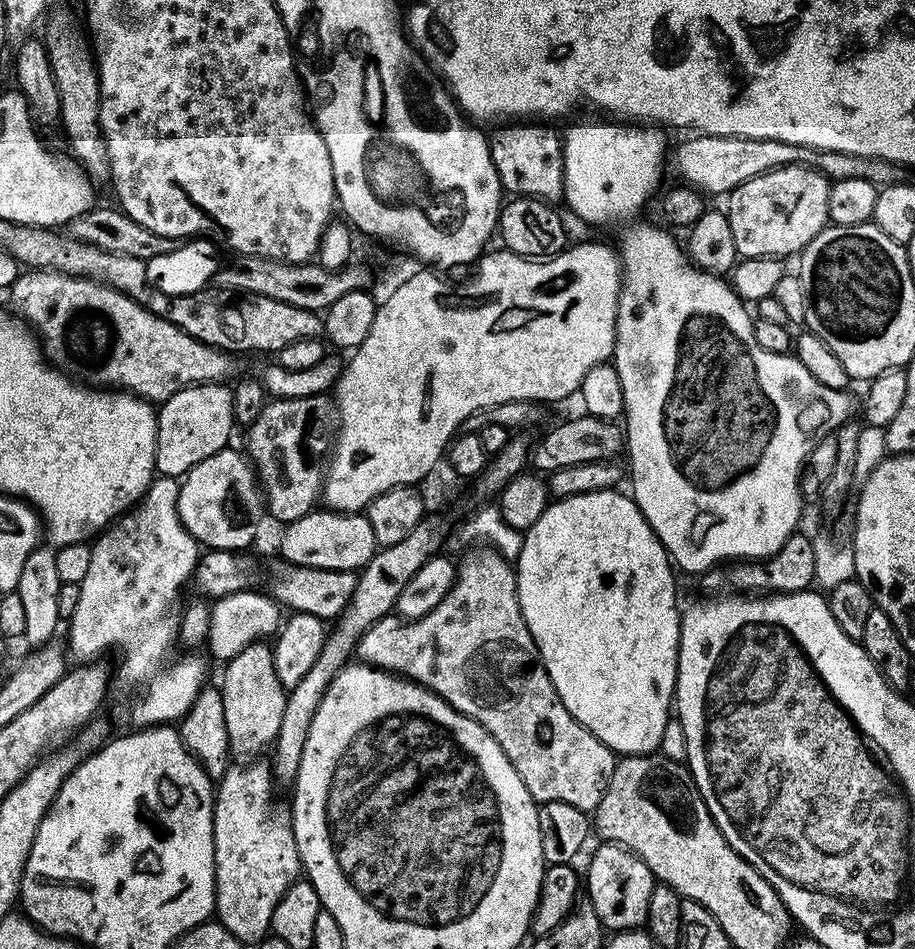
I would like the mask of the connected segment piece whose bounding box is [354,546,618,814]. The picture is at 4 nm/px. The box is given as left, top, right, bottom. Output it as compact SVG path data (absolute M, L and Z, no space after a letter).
M472 546L469 548L472 549L461 560L458 560L456 580L452 583L451 590L446 594L446 598L442 598L442 602L438 602L438 606L434 606L434 610L430 610L430 614L417 620L405 620L396 614L383 616L378 622L374 622L374 626L370 626L370 630L366 630L366 634L362 634L360 640L357 640L355 659L359 663L368 664L372 668L381 668L384 672L391 672L394 676L403 676L416 684L420 684L423 688L430 689L435 696L445 700L451 708L482 725L494 738L494 742L498 742L498 746L502 746L502 754L506 754L506 758L510 758L514 770L518 770L518 778L522 778L522 782L526 786L526 790L530 790L533 800L540 804L570 802L570 806L578 806L578 810L589 814L595 813L596 807L599 806L606 794L608 783L616 769L617 753L603 744L594 734L590 734L590 730L583 728L570 714L570 710L566 710L566 706L562 706L562 702L550 682L548 672L540 661L540 651L537 650L534 638L522 618L522 606L518 602L518 590L516 589L515 567L491 546Z

